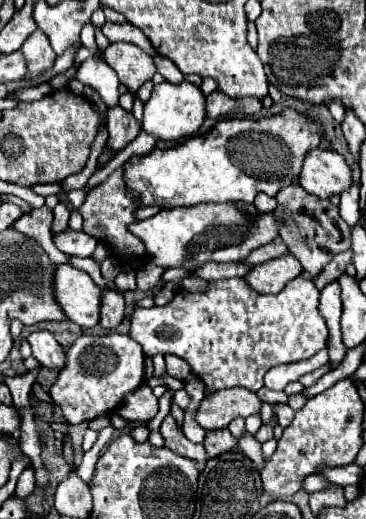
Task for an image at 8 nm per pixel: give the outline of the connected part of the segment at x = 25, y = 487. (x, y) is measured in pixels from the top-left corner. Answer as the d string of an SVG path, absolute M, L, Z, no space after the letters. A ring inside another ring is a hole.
M28 467L26 471L22 471L20 479L18 479L18 485L16 485L16 495L18 497L28 497L34 489L34 469Z

